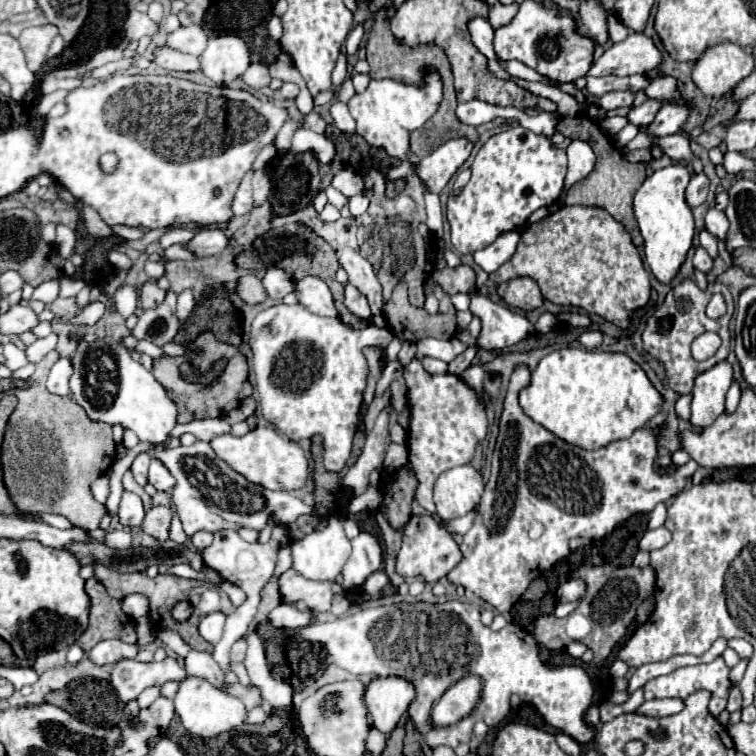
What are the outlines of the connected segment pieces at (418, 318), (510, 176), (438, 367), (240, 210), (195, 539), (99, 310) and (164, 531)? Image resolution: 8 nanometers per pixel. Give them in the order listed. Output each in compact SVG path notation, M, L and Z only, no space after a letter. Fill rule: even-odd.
M397 286L391 300L385 304L385 318L395 334L403 336L407 342L417 342L421 338L453 338L457 332L455 314L427 314L409 304L407 286Z
M515 124L505 132L493 134L477 152L471 164L471 180L461 190L459 196L449 196L447 204L447 220L451 224L451 242L459 254L473 254L495 242L495 238L503 232L521 228L527 218L541 206L551 206L563 188L563 178L567 172L567 156L565 150L551 144L547 136L533 134L531 130Z
M424 357L421 360L424 369L431 374L447 373L448 364L431 357Z
M249 170L245 174L245 178L241 180L235 198L233 198L233 214L235 216L243 216L249 214L253 210L253 194L251 194L251 178L253 178L253 170Z
M195 532L195 534L191 536L191 542L193 542L193 546L195 546L197 550L205 550L205 548L213 542L213 534L211 534L211 532Z
M93 302L93 304L85 306L83 312L77 318L73 318L71 322L75 322L75 324L95 324L103 316L103 312L105 312L105 304L103 302Z
M153 506L147 514L145 514L145 520L141 524L141 528L155 536L157 540L167 540L169 538L169 524L171 524L171 518L173 518L173 510L167 508L167 506Z

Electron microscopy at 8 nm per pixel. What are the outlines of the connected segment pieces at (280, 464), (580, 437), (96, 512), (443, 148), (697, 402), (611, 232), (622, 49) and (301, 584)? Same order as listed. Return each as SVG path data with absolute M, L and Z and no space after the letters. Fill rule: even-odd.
M257 426L241 438L233 434L217 436L209 444L215 450L217 458L227 462L235 472L243 474L253 484L261 484L267 490L297 490L305 486L309 464L303 450L297 442L281 436L271 426Z
M563 348L547 354L539 362L537 370L531 374L531 386L521 392L519 402L529 418L551 430L561 440L585 450L597 450L609 442L629 438L637 428L643 428L661 410L663 396L655 390L645 370L627 354Z
M49 352L37 364L37 372L29 382L31 386L25 390L13 390L19 402L9 416L9 426L1 450L5 486L15 506L19 506L19 510L25 514L59 514L83 530L95 530L99 528L101 518L107 514L107 508L93 498L91 482L97 476L105 474L115 460L113 430L111 426L91 422L69 398L53 396L47 392L45 378L57 358L57 352ZM29 402L41 402L39 410L29 412Z
M465 138L449 140L419 162L417 174L431 192L441 192L459 166L469 158L471 150L473 144Z
M725 360L717 362L713 368L701 372L695 378L691 418L689 418L689 422L695 428L707 428L717 420L717 416L723 414L725 394L733 382L731 374L733 374L731 364Z
M563 206L531 224L523 232L515 256L493 272L491 280L501 284L519 276L533 278L545 300L599 314L619 328L627 328L633 310L645 306L651 296L649 272L645 272L629 232L603 208Z
M629 32L623 42L611 44L601 58L593 62L587 76L631 76L661 66L661 52L645 34Z
M289 568L279 576L279 592L283 596L283 602L291 604L297 600L303 600L311 612L327 612L331 608L331 586L333 582L315 582L309 578L303 578L299 572Z

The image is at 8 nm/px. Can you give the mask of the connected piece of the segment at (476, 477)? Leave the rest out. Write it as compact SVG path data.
M457 466L443 472L435 482L435 506L441 520L465 516L483 494L483 478L473 466Z

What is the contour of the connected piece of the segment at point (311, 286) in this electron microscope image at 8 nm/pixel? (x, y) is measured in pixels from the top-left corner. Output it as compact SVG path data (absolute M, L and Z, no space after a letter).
M305 276L301 280L297 280L297 286L295 286L295 294L297 294L297 300L313 314L319 314L319 316L329 316L329 318L335 318L341 322L341 316L333 304L333 296L327 288L327 284L317 278L317 276Z

